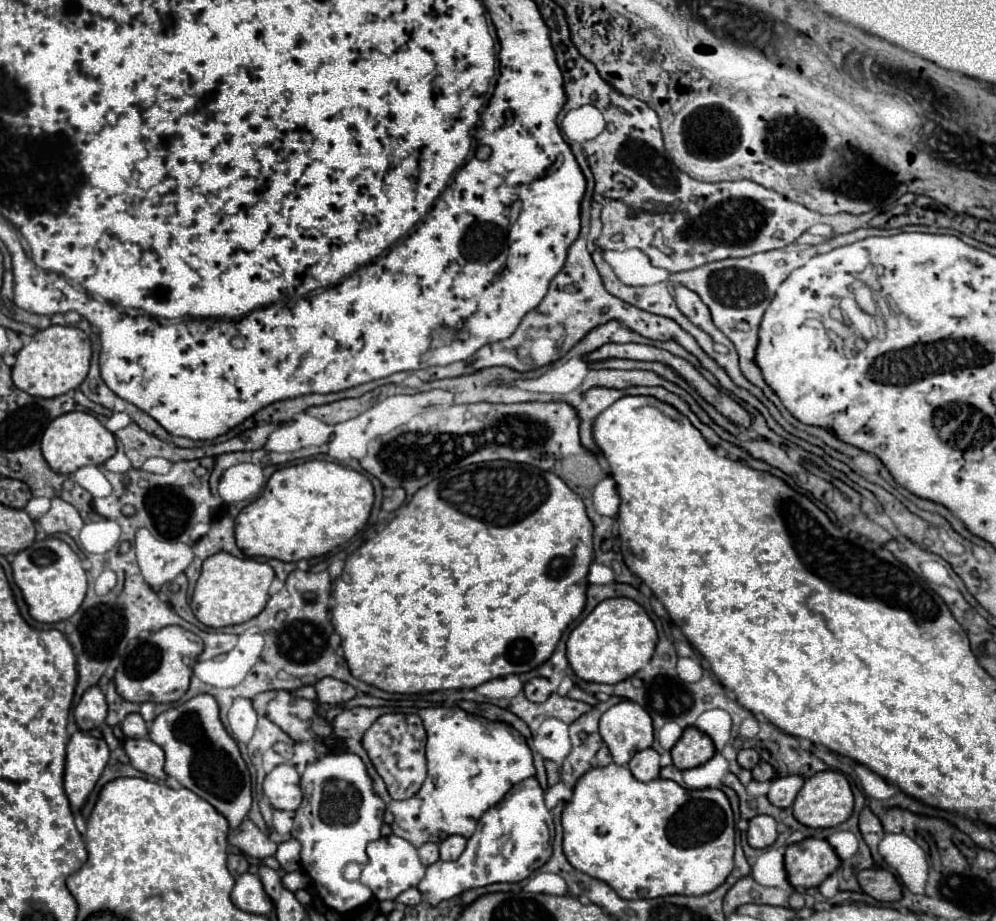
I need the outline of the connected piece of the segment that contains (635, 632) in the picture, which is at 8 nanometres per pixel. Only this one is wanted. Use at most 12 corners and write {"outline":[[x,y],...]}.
{"outline":[[631,598],[601,602],[567,638],[587,682],[617,684],[653,656]]}

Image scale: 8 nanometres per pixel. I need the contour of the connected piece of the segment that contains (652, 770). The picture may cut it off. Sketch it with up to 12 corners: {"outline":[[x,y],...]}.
{"outline":[[653,748],[637,752],[629,770],[639,782],[659,776],[659,754]]}

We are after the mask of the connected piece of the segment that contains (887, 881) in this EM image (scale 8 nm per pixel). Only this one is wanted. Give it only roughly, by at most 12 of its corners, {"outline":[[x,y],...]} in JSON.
{"outline":[[883,868],[857,874],[859,886],[877,902],[897,902],[901,886]]}

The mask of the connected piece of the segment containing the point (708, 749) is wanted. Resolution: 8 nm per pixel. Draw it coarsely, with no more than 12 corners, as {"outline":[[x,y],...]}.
{"outline":[[685,728],[671,748],[673,764],[689,770],[715,754],[715,744],[697,728]]}

